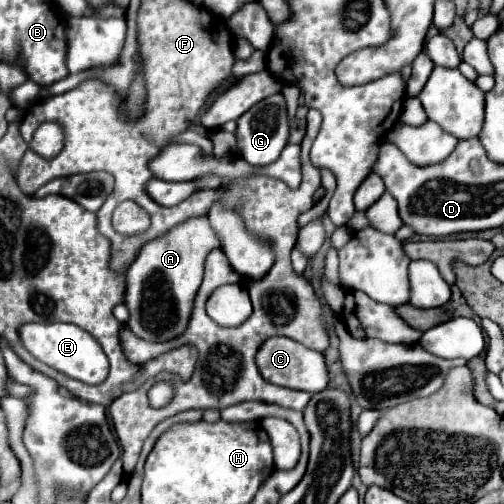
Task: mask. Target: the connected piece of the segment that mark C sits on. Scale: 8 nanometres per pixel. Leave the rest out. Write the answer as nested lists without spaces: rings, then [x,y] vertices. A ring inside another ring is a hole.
[[[270,337],[262,343],[256,355],[256,365],[262,373],[262,377],[274,385],[298,389],[298,391],[308,391],[308,393],[318,393],[326,389],[328,385],[328,369],[324,363],[324,355],[318,351],[312,351],[298,341],[292,341],[288,337]]]

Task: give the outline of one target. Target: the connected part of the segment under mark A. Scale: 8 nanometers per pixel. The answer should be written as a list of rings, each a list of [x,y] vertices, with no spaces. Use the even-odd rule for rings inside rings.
[[[206,217],[190,219],[160,239],[148,241],[126,273],[124,305],[130,311],[128,327],[140,339],[164,343],[182,335],[190,323],[194,299],[202,283],[204,259],[210,249],[222,247]]]

